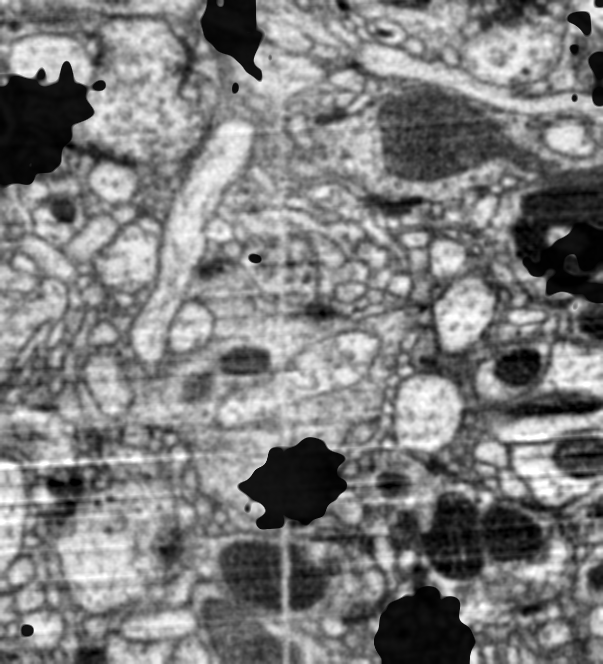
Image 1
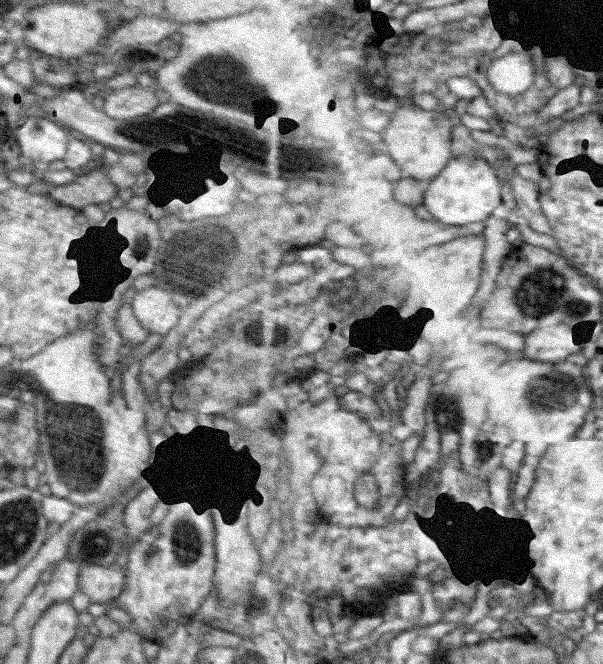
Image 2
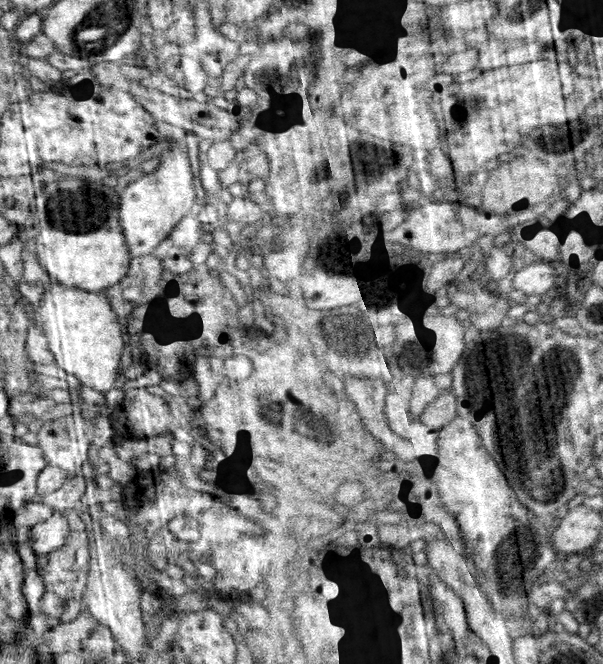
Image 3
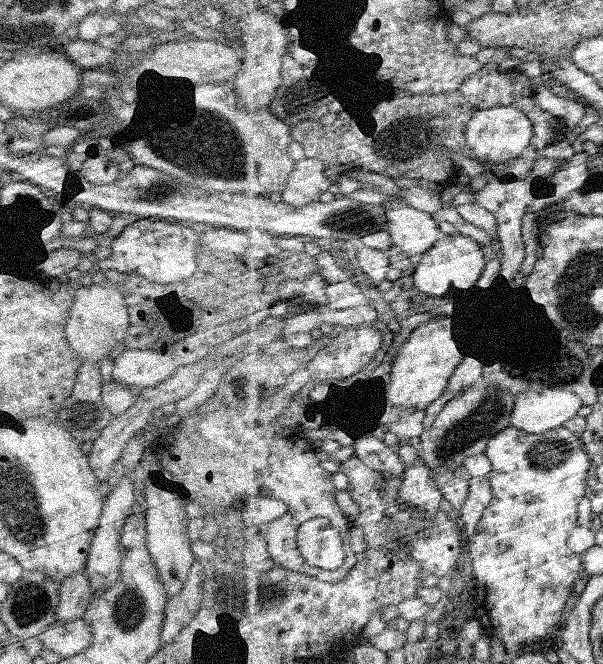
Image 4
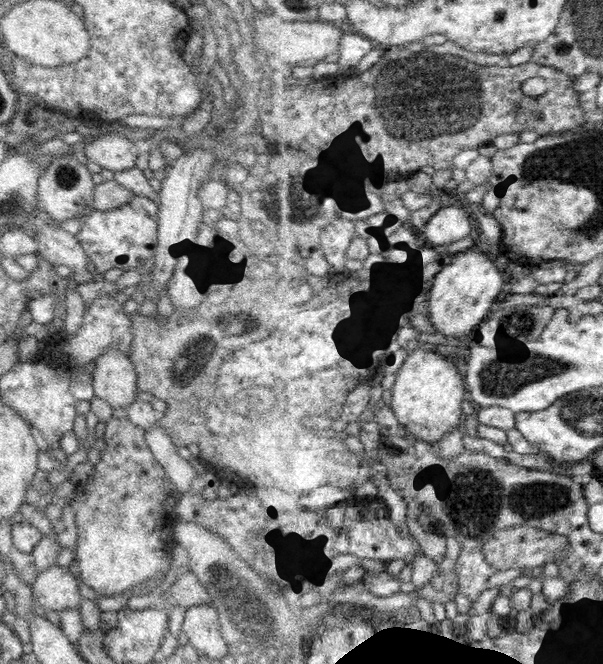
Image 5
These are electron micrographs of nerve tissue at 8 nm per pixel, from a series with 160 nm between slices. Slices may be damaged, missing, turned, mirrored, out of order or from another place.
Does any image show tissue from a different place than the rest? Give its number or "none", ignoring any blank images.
none

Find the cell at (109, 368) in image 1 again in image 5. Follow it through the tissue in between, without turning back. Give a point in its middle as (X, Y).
(113, 380)

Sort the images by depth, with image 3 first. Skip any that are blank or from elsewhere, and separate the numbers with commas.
3, 2, 4, 1, 5

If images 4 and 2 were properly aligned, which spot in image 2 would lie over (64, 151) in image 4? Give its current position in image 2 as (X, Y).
(86, 89)

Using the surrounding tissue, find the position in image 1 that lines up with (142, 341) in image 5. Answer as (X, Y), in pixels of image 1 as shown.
(137, 371)

